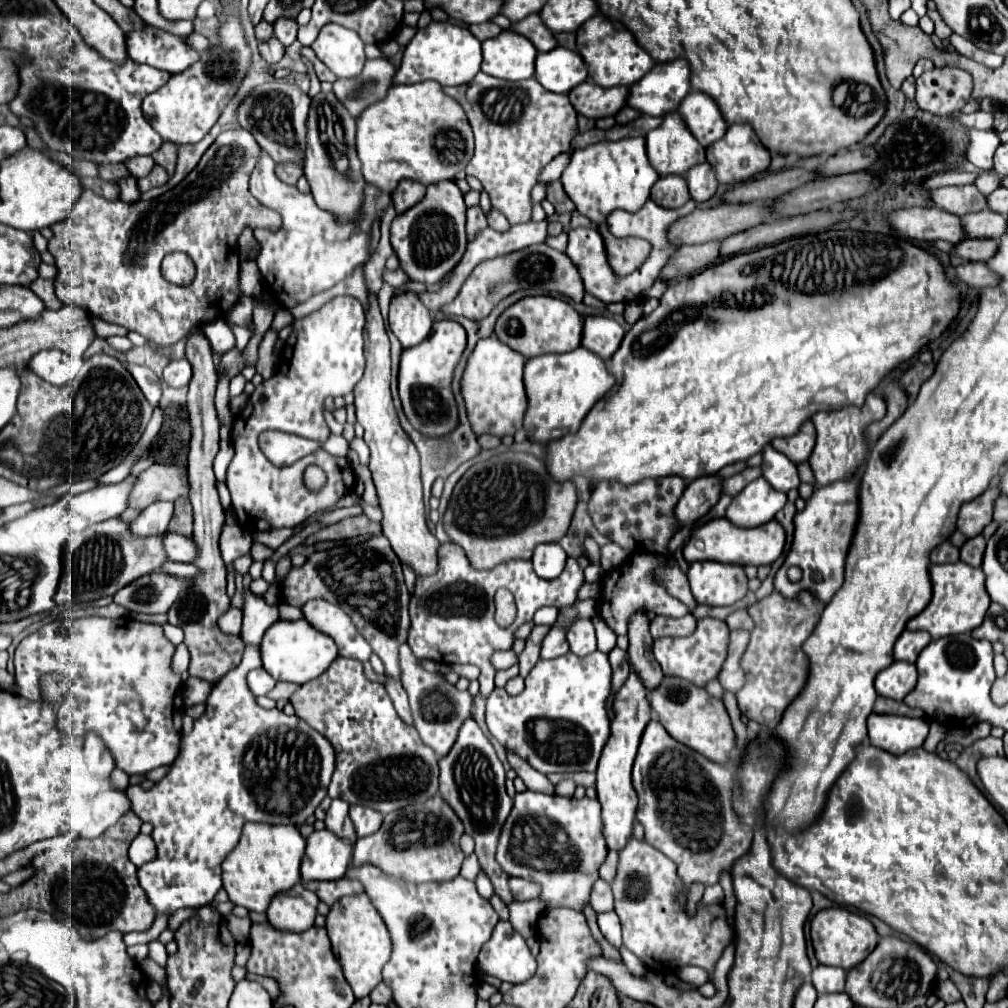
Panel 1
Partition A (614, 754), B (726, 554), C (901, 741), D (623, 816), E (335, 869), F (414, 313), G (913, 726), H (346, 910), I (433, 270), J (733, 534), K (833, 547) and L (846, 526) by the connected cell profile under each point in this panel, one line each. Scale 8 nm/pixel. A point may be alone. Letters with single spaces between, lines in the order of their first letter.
A D
B J
C G
E
F
H
I
K L

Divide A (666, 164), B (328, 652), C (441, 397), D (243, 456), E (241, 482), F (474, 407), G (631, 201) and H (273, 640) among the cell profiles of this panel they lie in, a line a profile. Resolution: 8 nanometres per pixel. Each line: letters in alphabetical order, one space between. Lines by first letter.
A
B H
C
D E
F
G

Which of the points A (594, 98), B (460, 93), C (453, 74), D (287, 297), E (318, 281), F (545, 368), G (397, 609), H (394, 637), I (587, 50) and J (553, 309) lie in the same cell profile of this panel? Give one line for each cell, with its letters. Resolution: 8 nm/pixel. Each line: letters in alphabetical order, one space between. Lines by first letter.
A
B
C
D E
F
G H
I
J

